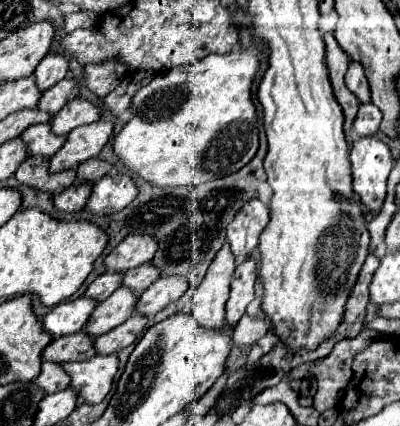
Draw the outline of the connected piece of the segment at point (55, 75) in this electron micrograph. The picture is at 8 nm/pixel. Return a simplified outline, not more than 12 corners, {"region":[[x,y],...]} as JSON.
{"region":[[46,56],[34,70],[36,86],[46,92],[68,74],[64,56]]}

